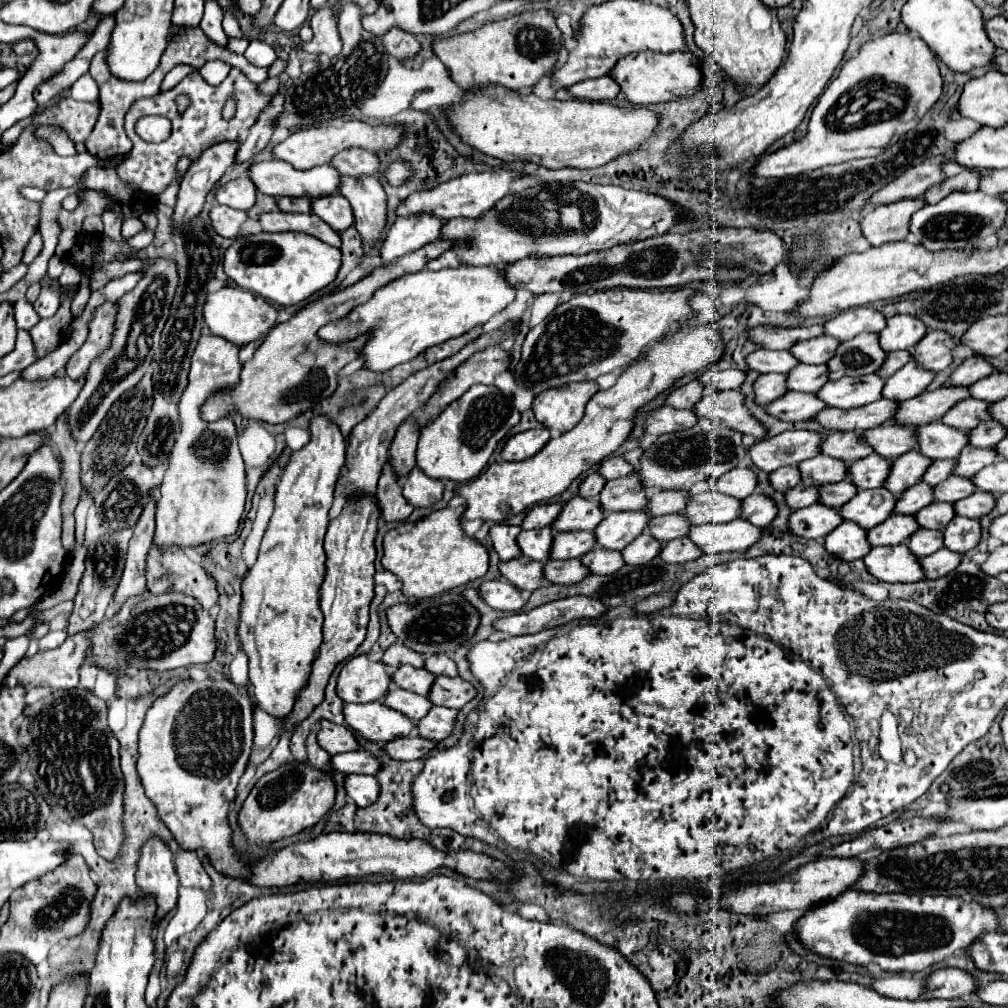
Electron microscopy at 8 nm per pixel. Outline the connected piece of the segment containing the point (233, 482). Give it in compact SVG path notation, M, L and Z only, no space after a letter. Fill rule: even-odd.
M202 335L192 355L192 367L184 395L180 397L180 433L170 453L170 467L162 481L162 497L156 505L154 543L162 549L188 547L234 535L244 513L246 471L230 415L214 423L202 421L202 403L238 383L238 347L216 335Z

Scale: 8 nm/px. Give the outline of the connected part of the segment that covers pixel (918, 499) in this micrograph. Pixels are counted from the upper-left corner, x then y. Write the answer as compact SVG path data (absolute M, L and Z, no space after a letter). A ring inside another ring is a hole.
M920 481L920 483L916 483L914 487L910 487L908 491L902 493L902 497L896 501L894 513L900 513L900 515L916 515L922 507L930 505L932 501L934 501L932 489L924 481Z

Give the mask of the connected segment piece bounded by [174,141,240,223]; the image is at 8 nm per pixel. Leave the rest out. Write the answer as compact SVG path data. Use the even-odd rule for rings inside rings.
M240 141L216 143L204 151L196 163L192 163L190 171L180 183L178 201L174 207L174 223L186 223L202 211L206 195L218 183L224 171L234 163L238 145Z

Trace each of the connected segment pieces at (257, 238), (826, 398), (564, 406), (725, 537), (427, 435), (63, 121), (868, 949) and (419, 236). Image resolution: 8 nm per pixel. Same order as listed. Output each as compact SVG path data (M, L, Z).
M258 233L238 237L224 255L224 273L242 289L278 305L298 305L328 287L342 265L342 253L306 233Z
M872 373L862 377L844 377L840 381L828 381L816 397L826 403L826 407L838 409L854 409L868 405L882 397L884 381Z
M580 381L552 391L542 391L534 397L532 411L546 429L564 433L570 431L578 419L582 419L586 403L598 389L596 381Z
M734 519L732 523L710 523L690 527L688 537L702 553L718 555L726 551L746 551L762 535L762 529L754 527L744 519Z
M472 385L460 399L452 401L436 419L432 419L420 435L416 465L434 479L452 479L464 483L480 475L488 457L500 439L520 421L520 411L514 407L512 395L498 387Z
M66 97L52 109L44 111L44 115L38 117L38 125L60 125L76 143L88 139L92 127L96 125L98 111L98 103L82 103L74 101L72 97Z
M848 889L844 895L804 913L794 923L794 929L804 947L830 959L848 961L862 967L876 963L884 971L924 971L926 967L948 959L956 951L966 949L980 935L998 931L998 915L992 907L984 907L976 901L964 901L962 897L920 897L904 893L866 893Z
M410 215L408 219L396 219L382 243L382 263L392 263L438 239L446 223L446 219L436 219L436 215Z

